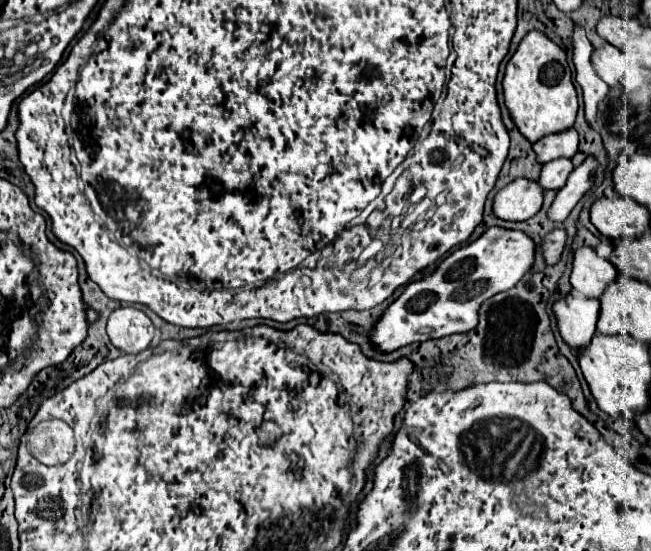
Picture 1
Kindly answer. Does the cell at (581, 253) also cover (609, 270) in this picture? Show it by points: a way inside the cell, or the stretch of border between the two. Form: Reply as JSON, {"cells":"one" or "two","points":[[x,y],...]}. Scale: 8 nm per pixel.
{"cells":"one","points":[[596,265]]}

